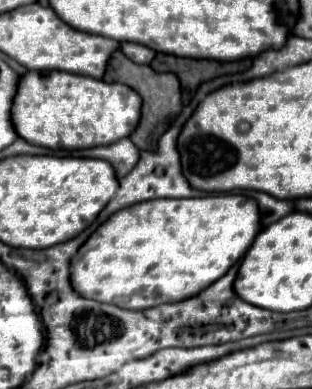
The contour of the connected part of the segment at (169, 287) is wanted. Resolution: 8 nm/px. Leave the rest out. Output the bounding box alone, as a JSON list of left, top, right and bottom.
[72,195,262,309]

